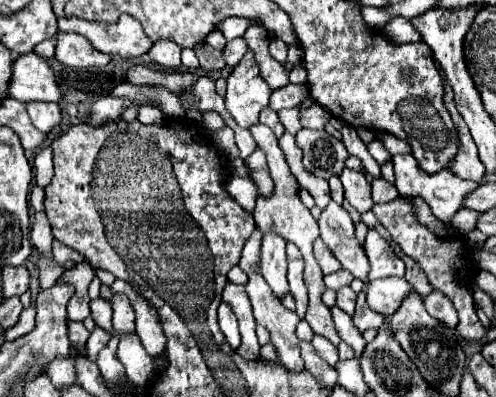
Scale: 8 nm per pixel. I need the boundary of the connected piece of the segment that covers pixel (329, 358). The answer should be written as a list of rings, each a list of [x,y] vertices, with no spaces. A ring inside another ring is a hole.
[[[315,336],[311,344],[315,346],[315,352],[317,352],[329,366],[335,366],[335,364],[337,364],[337,360],[339,360],[339,356],[337,356],[337,346],[333,346],[329,340],[325,340],[325,338],[321,338],[321,336]]]

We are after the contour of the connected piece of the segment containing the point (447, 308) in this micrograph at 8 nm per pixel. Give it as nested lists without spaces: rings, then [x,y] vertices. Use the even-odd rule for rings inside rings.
[[[433,290],[427,298],[425,298],[425,306],[427,306],[427,312],[445,322],[449,328],[455,328],[457,326],[457,310],[453,308],[453,302],[443,294],[443,292],[437,292]]]

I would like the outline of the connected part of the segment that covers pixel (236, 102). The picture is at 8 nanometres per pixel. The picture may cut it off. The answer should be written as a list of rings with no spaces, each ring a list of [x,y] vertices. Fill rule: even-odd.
[[[247,52],[227,78],[225,106],[241,128],[251,128],[259,122],[259,112],[267,108],[269,96],[271,88],[261,78],[253,52]]]

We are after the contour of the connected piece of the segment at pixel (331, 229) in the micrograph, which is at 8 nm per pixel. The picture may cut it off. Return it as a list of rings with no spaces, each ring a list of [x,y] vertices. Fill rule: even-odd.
[[[333,200],[329,202],[329,206],[319,216],[319,232],[323,242],[341,262],[341,266],[349,270],[355,278],[363,280],[363,284],[369,284],[369,260],[363,248],[357,244],[355,226],[343,206],[335,204]]]

